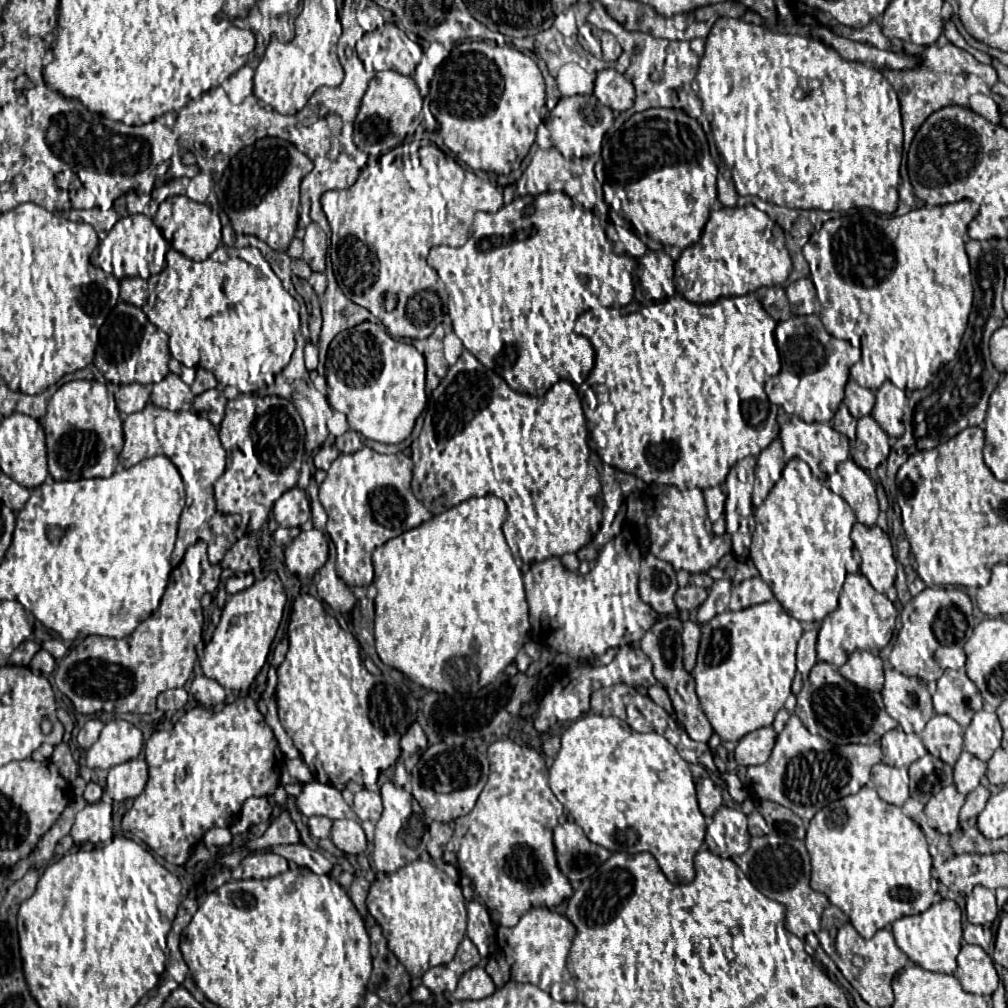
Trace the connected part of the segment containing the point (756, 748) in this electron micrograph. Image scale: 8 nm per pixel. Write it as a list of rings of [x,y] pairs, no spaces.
[[[772,727],[756,729],[736,743],[734,759],[738,765],[744,767],[760,765],[770,757],[774,743],[776,743],[776,731]]]

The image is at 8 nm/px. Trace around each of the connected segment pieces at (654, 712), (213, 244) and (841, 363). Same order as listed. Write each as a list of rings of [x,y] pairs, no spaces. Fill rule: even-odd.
[[[620,683],[609,688],[601,688],[594,692],[590,700],[589,713],[620,717],[620,719],[626,721],[634,731],[640,731],[640,733],[656,731],[658,735],[666,737],[666,739],[678,749],[678,753],[682,755],[682,759],[686,759],[688,763],[700,763],[700,765],[704,765],[706,769],[710,770],[710,773],[720,776],[714,763],[712,753],[710,753],[710,749],[708,749],[708,745],[706,745],[706,743],[696,743],[696,741],[692,741],[692,739],[684,733],[684,729],[676,723],[676,719],[674,719],[672,715],[668,715],[668,713],[666,713],[660,705],[656,705],[650,697],[640,695],[632,685]]]
[[[186,195],[168,198],[160,204],[154,217],[155,225],[161,230],[171,248],[180,251],[192,261],[204,261],[218,247],[222,239],[222,224],[219,213],[206,203],[196,203]]]
[[[804,315],[804,317],[792,317],[788,321],[782,321],[776,325],[776,347],[782,359],[782,370],[776,376],[771,377],[765,384],[765,393],[772,404],[779,406],[785,413],[796,414],[806,423],[812,421],[830,421],[838,409],[838,405],[844,399],[844,385],[848,381],[850,367],[860,359],[860,349],[854,347],[850,341],[832,337],[818,315]]]

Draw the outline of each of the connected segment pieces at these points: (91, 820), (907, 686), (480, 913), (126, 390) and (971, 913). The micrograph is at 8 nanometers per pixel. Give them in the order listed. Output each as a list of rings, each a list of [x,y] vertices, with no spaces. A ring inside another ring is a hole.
[[[98,801],[88,803],[78,815],[72,825],[72,839],[76,845],[92,843],[96,846],[106,844],[113,839],[112,835],[112,805]]]
[[[884,669],[884,687],[880,693],[888,715],[896,719],[906,733],[920,733],[934,715],[926,681],[918,677]]]
[[[466,901],[466,911],[468,911],[468,929],[466,935],[472,939],[472,943],[478,947],[478,952],[482,957],[488,957],[494,951],[494,925],[490,921],[488,909],[478,901]]]
[[[130,383],[130,385],[122,385],[114,397],[118,411],[130,415],[140,411],[150,401],[150,389],[140,383]]]
[[[974,887],[974,891],[966,897],[966,917],[970,923],[984,925],[992,923],[998,915],[994,891],[986,891],[986,887]]]

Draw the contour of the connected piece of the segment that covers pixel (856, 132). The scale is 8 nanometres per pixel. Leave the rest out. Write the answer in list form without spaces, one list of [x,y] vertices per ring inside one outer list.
[[[720,17],[706,37],[706,51],[700,59],[698,75],[692,84],[694,92],[702,102],[703,112],[708,115],[712,125],[714,143],[724,159],[724,163],[736,173],[732,173],[735,189],[740,196],[756,196],[762,201],[782,205],[782,197],[786,207],[790,209],[822,209],[822,211],[848,211],[852,207],[868,207],[878,213],[892,215],[898,206],[898,183],[900,183],[900,159],[902,159],[902,121],[900,121],[900,105],[896,91],[886,81],[880,69],[874,65],[846,61],[838,55],[830,45],[802,35],[778,33],[768,25],[754,25],[742,19]]]

